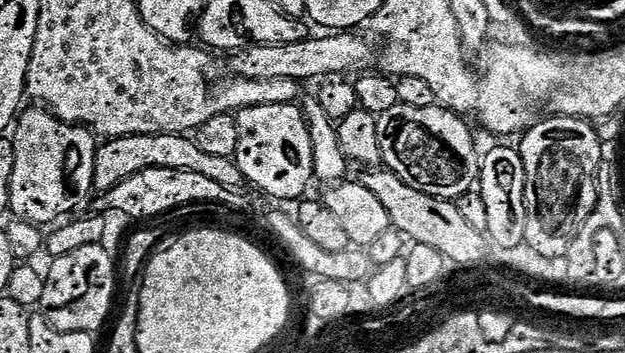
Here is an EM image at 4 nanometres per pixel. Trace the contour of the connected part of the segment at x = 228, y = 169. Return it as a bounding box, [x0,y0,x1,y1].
[94,134,245,192]

